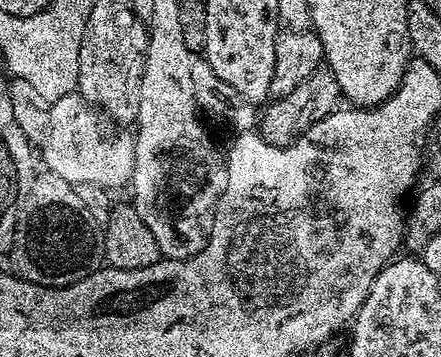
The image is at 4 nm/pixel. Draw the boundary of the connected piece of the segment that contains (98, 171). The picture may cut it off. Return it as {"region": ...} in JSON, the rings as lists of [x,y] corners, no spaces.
{"region":[[[78,94],[67,95],[51,104],[51,121],[47,138],[41,145],[46,171],[65,178],[65,182],[82,186],[92,184],[95,188],[119,188],[130,185],[135,165],[135,138],[130,131],[116,126],[103,115],[98,107],[92,106]]]}

